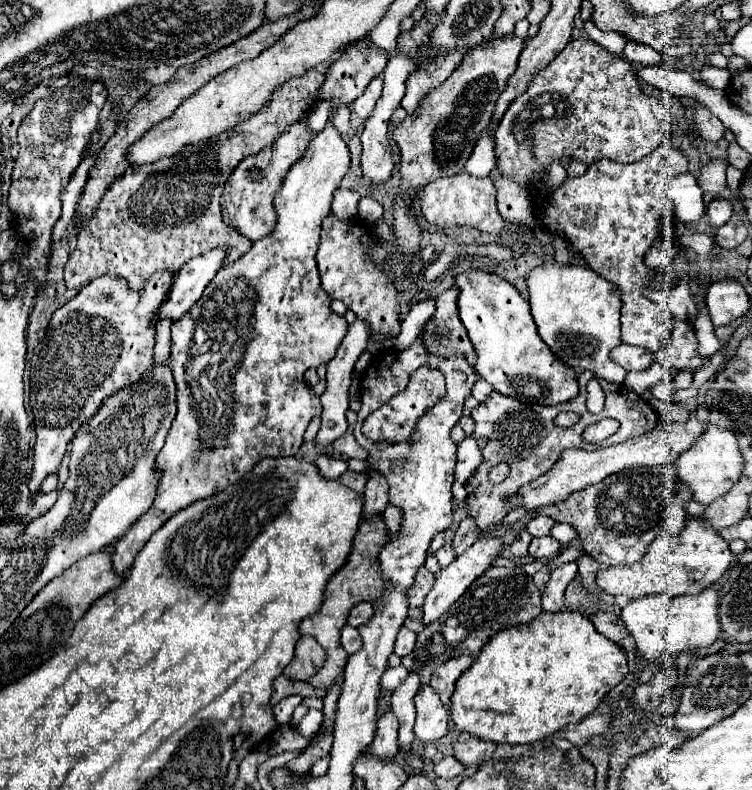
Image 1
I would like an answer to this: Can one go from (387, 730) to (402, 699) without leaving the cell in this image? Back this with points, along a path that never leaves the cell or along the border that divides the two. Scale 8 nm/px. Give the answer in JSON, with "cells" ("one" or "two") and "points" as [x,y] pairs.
{"cells":"two","points":[[391,710],[395,713],[396,719],[398,720],[398,741],[401,750]]}

